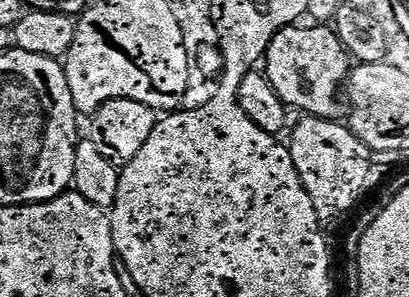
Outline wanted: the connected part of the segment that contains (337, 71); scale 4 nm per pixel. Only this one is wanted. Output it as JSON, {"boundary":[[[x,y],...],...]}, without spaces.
{"boundary":[[[287,26],[275,34],[265,56],[265,76],[288,108],[295,107],[302,114],[319,119],[342,122],[348,118],[350,106],[345,101],[339,103],[335,95],[348,76],[349,54],[330,28],[301,27]]]}

